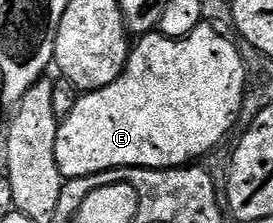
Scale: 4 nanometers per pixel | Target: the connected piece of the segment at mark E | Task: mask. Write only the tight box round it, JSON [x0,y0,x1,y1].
[56,23,249,180]

